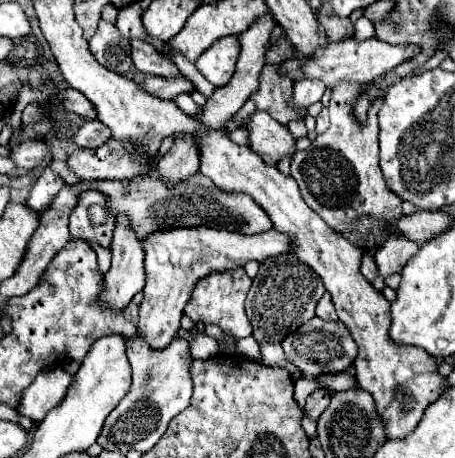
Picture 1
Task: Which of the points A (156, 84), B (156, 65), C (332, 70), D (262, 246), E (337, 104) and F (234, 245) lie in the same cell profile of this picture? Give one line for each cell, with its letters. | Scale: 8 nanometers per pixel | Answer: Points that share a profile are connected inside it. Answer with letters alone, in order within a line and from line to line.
A
B
C
D F
E

